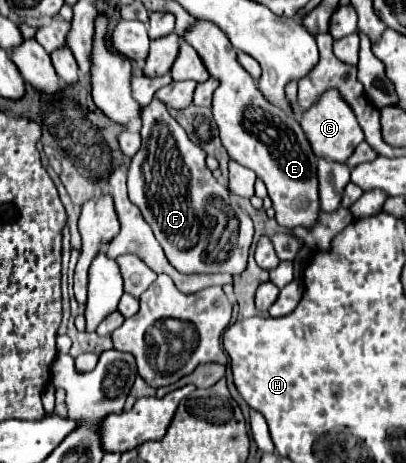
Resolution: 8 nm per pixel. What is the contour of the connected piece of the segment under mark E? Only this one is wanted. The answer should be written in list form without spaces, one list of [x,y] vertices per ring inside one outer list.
[[[196,21],[196,25],[184,35],[200,59],[204,61],[210,77],[220,81],[214,91],[212,113],[216,115],[216,125],[220,131],[222,145],[226,147],[230,159],[252,169],[258,179],[264,181],[268,195],[272,199],[276,221],[294,229],[298,225],[312,227],[320,205],[318,205],[318,179],[316,179],[316,155],[300,127],[300,121],[284,109],[276,109],[254,85],[254,79],[244,73],[244,67],[236,61],[236,49],[216,25],[208,21]]]

